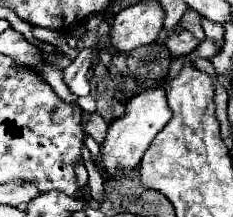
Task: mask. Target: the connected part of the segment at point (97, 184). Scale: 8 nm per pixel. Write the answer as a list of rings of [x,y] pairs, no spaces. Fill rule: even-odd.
[[[84,144],[81,155],[88,172],[88,185],[90,185],[91,188],[91,196],[97,201],[102,201],[102,197],[104,197],[105,191],[105,182],[103,177],[96,170],[95,164],[91,160],[91,153]]]

